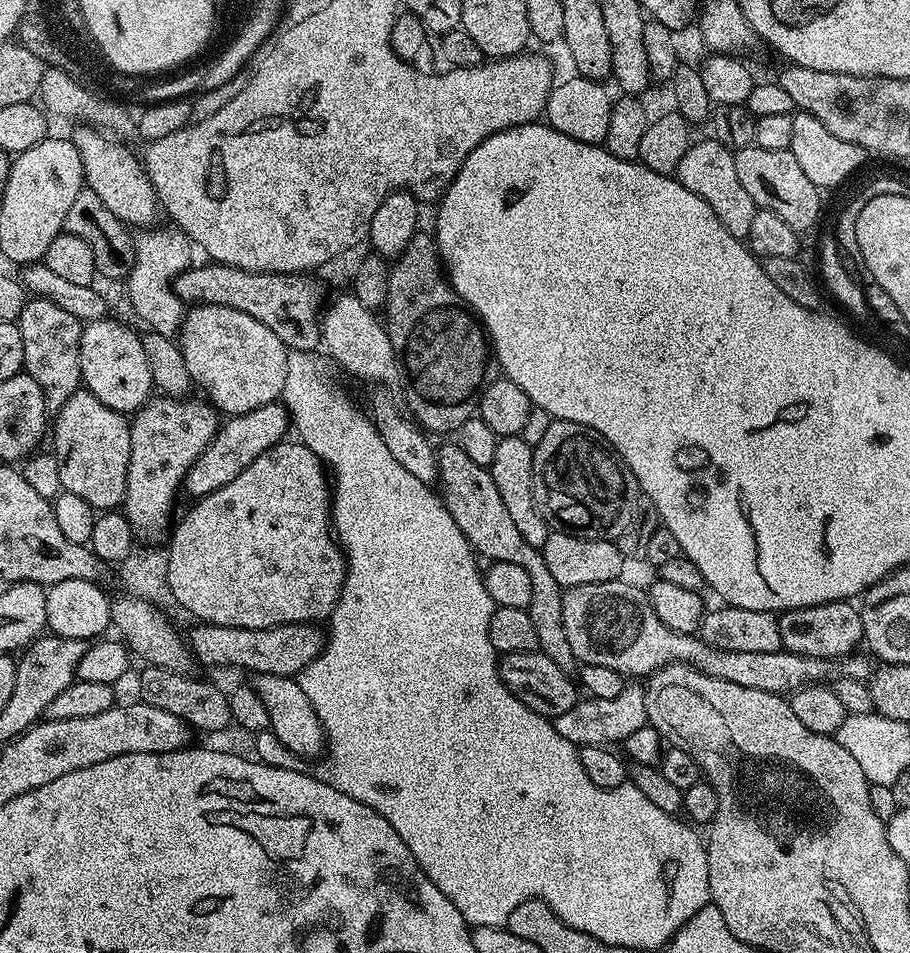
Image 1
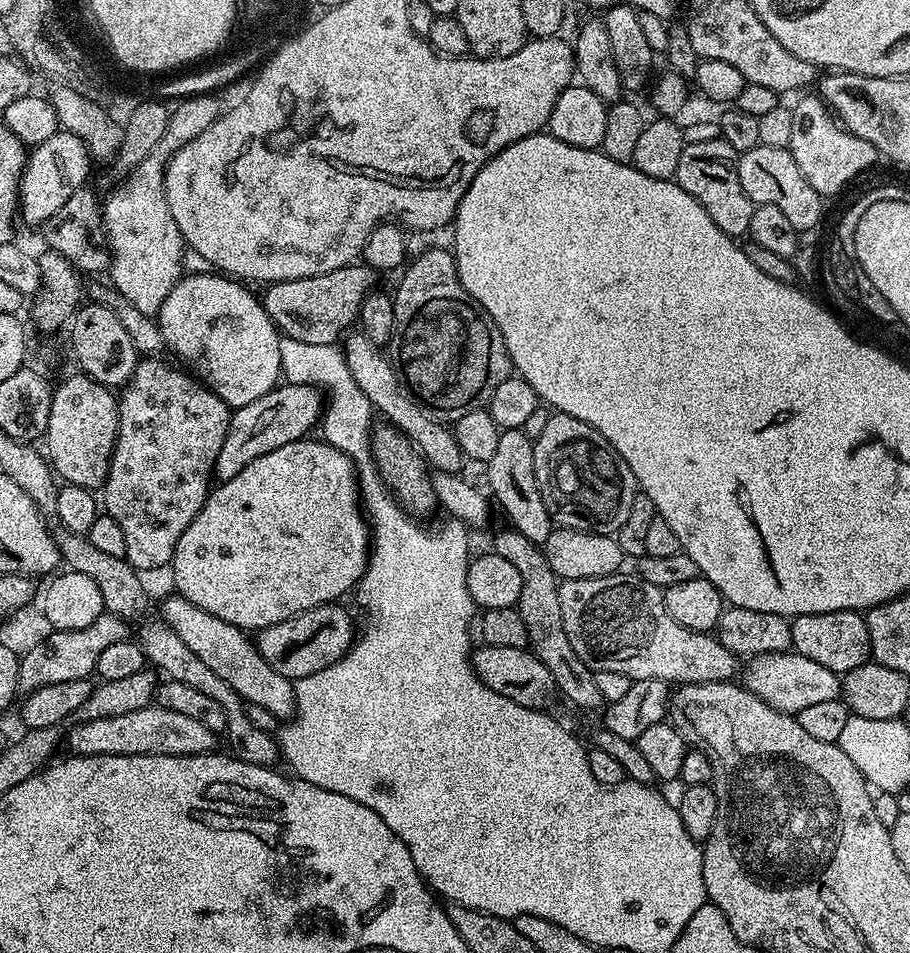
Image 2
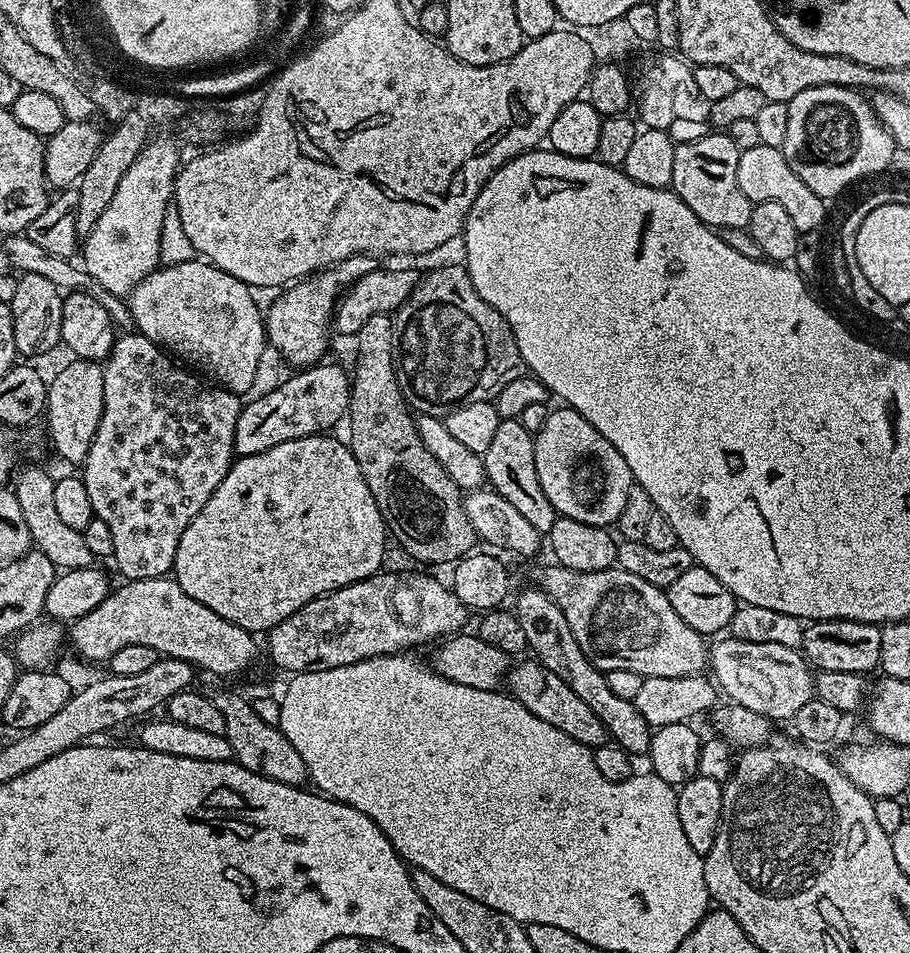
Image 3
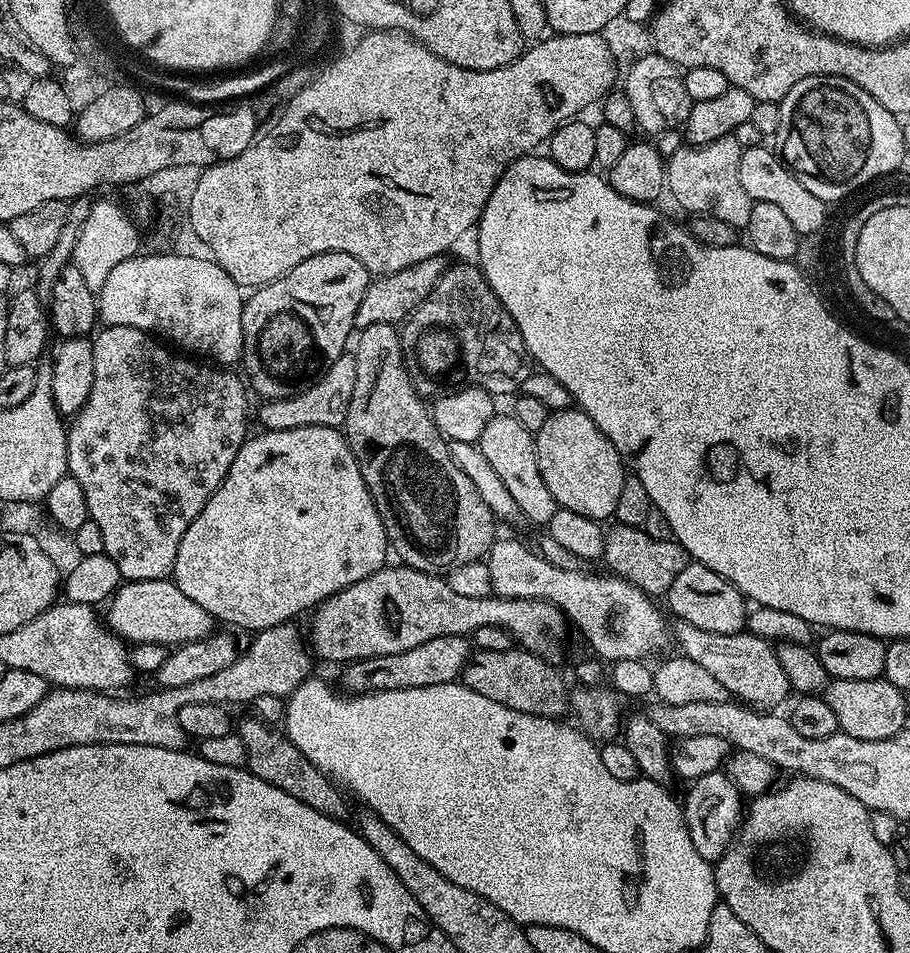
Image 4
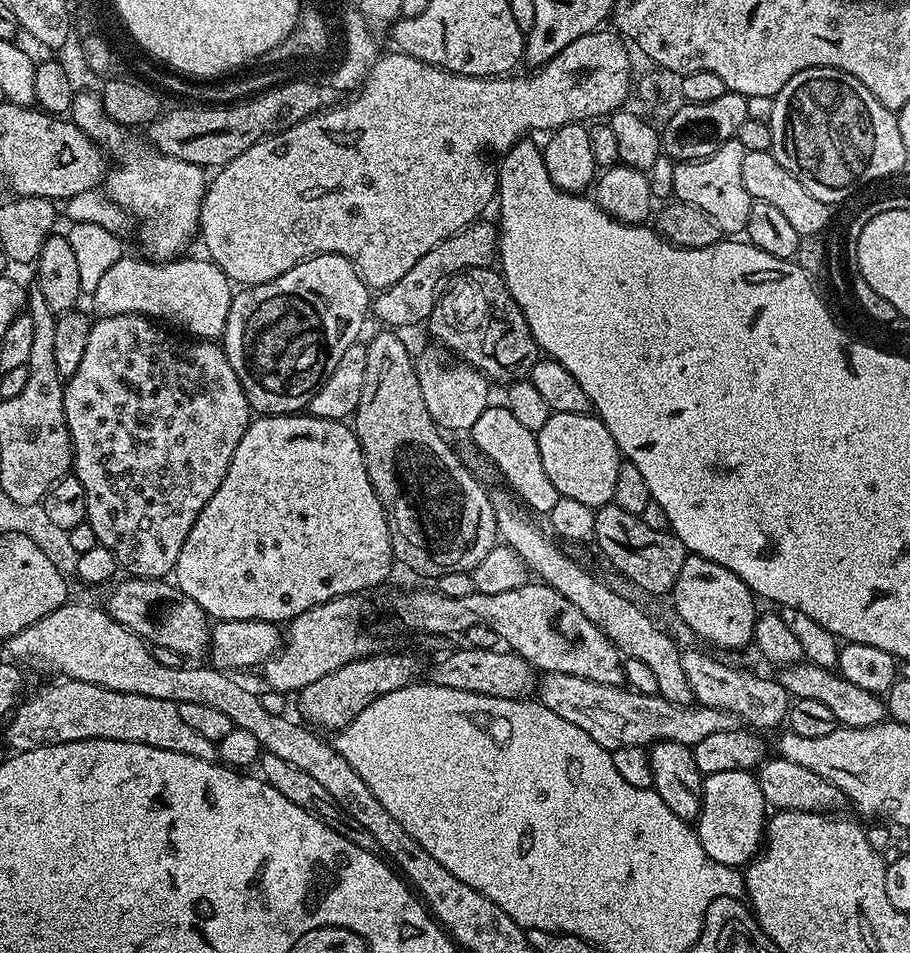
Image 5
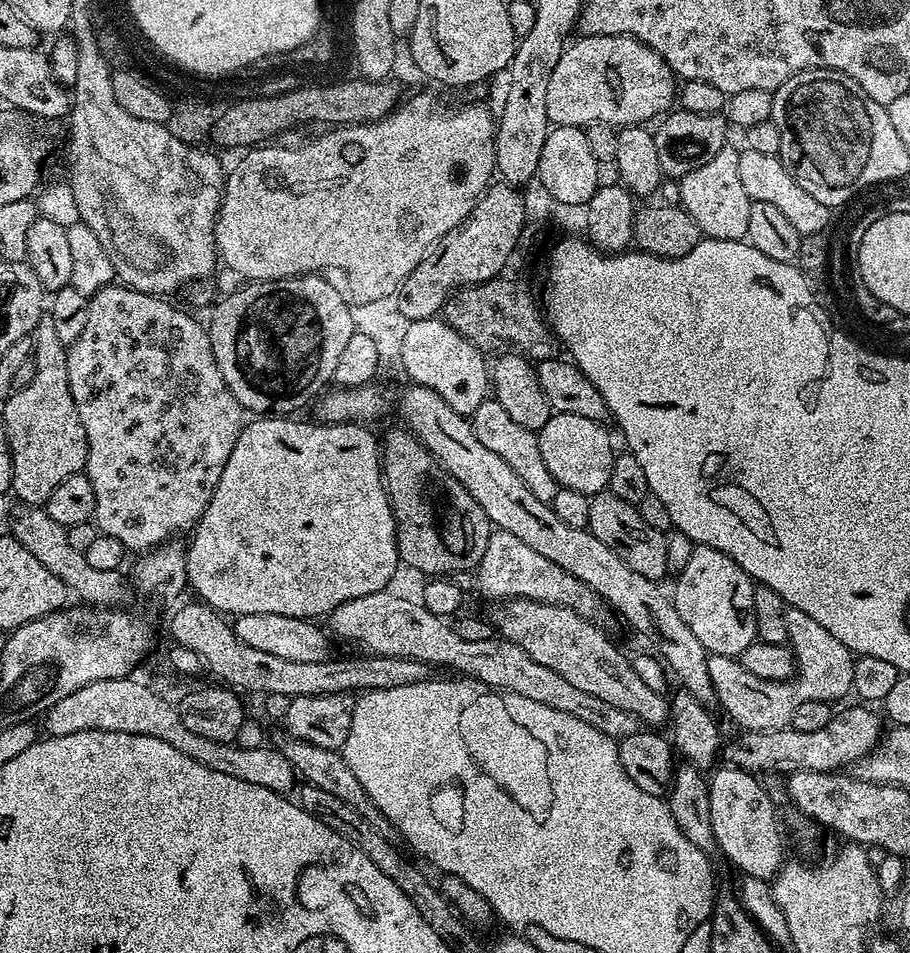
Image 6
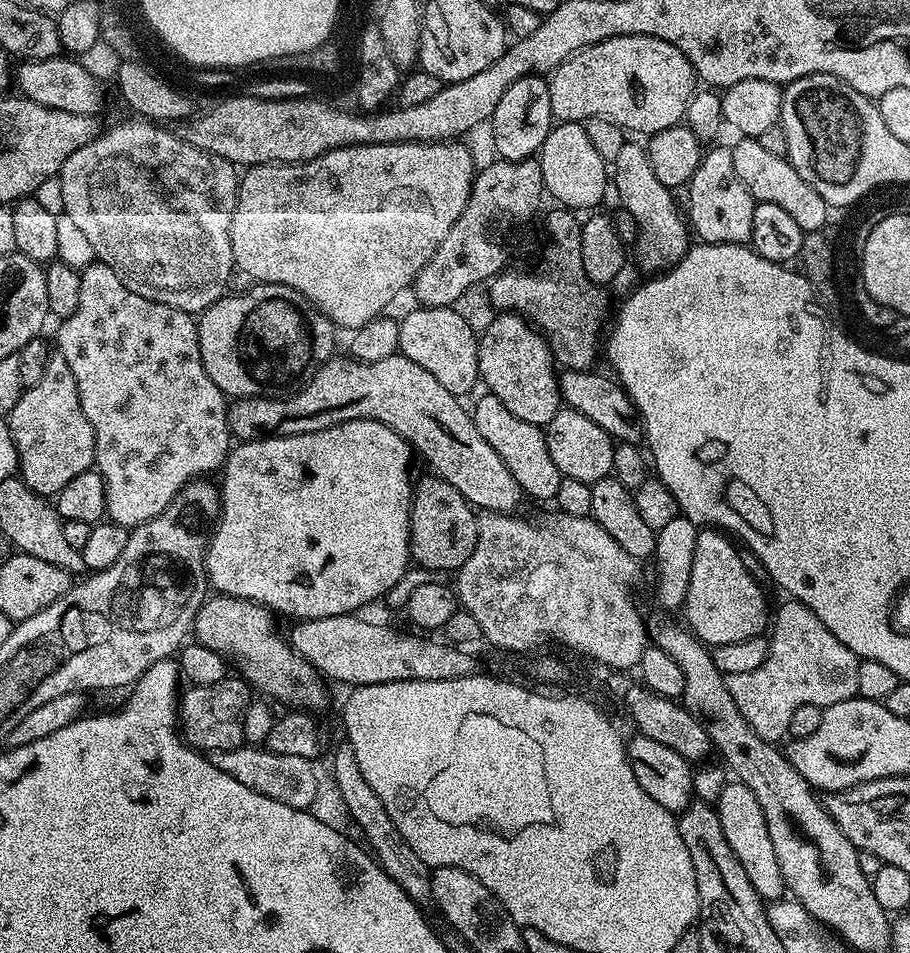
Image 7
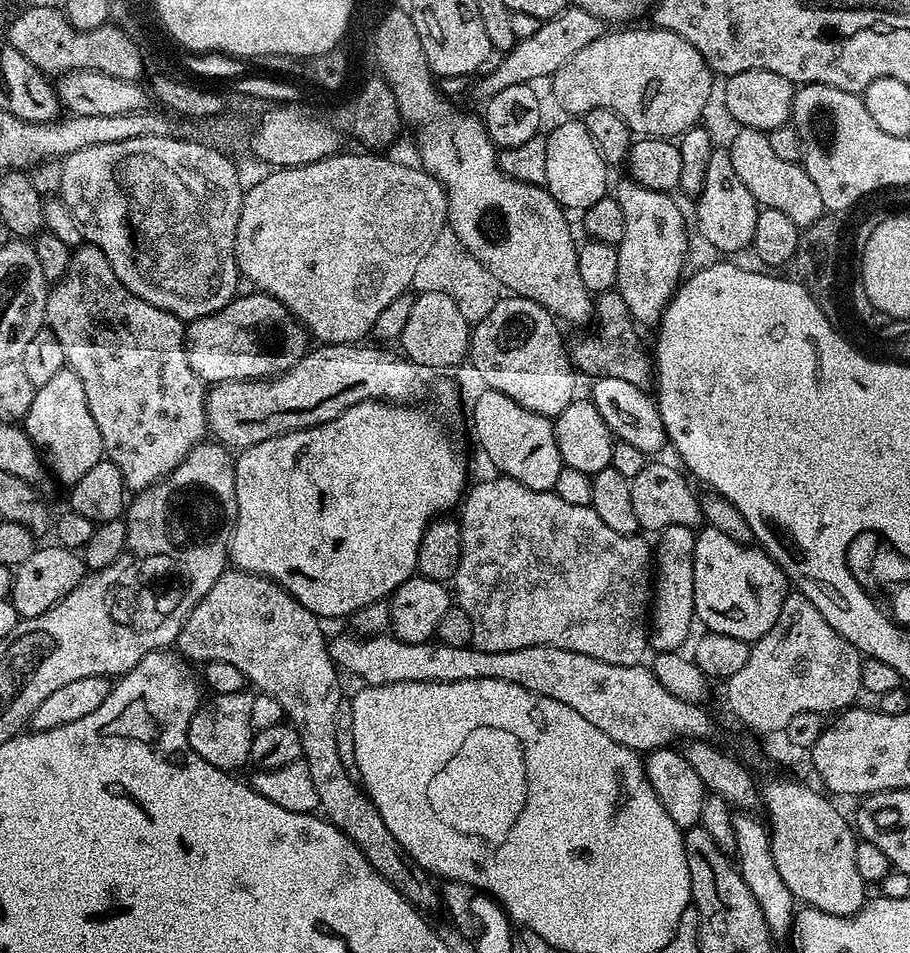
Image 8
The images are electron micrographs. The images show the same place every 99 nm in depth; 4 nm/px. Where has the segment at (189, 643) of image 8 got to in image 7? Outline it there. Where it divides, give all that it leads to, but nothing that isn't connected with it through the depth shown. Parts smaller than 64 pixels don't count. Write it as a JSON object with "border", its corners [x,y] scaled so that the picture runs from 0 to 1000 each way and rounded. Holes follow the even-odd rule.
{"border":[[[237,623],[225,629],[224,635],[218,640],[213,672],[242,688],[256,694],[265,693],[267,712],[271,714],[278,723],[287,722],[291,731],[308,735],[325,745],[348,745],[347,743],[354,742],[360,735],[356,727],[357,715],[341,695],[333,693],[322,682],[313,668],[312,672],[308,668],[303,651],[301,643],[289,634]]]}

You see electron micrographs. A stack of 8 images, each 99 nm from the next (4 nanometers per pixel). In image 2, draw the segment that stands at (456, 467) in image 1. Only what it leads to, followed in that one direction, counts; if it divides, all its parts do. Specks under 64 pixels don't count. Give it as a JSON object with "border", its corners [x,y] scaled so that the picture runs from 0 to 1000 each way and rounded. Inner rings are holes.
{"border":[[[566,556],[549,558],[538,571],[540,578],[545,579],[556,590],[565,590],[569,602],[574,602],[574,623],[569,640],[574,644],[574,653],[578,653],[578,665],[582,683],[604,703],[614,729],[620,730],[629,739],[637,743],[660,742],[657,720],[651,710],[652,704],[635,690],[629,677],[629,669],[618,653],[618,636],[615,635],[615,615],[609,598],[600,590],[597,578],[582,565],[569,560]]]}

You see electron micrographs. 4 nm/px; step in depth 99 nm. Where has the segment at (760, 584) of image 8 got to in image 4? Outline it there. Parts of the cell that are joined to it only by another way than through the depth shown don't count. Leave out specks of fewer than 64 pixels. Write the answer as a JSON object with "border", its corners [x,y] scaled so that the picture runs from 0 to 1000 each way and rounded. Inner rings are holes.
{"border":[[[757,590],[754,593],[749,602],[741,607],[741,615],[736,615],[732,623],[733,630],[743,651],[753,651],[786,665],[807,665],[819,662],[824,641],[820,626],[801,609],[785,602],[785,598],[770,592]]]}

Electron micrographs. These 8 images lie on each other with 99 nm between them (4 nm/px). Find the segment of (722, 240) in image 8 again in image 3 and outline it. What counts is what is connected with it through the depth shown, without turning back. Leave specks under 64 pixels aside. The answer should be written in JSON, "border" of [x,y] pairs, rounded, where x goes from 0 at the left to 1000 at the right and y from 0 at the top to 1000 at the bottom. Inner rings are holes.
{"border":[[[779,141],[767,145],[766,148],[743,152],[741,183],[736,197],[745,208],[749,208],[749,212],[754,212],[754,216],[758,216],[758,220],[763,220],[763,225],[767,225],[770,233],[778,236],[779,239],[784,241],[821,239],[827,213],[820,208],[820,204],[815,204],[815,199],[811,199],[811,166],[814,159],[811,157],[811,153],[807,153],[807,149],[802,149],[802,145],[798,141],[787,142],[791,143]]]}

